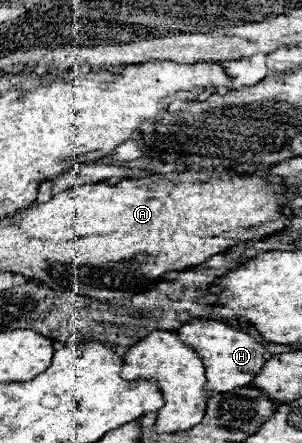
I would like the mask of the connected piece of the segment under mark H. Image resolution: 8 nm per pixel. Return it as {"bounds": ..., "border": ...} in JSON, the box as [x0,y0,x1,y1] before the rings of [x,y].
{"bounds":[180,317,266,393],"border":[[[194,317],[180,327],[180,339],[194,347],[200,357],[204,359],[208,389],[216,393],[226,393],[236,387],[250,385],[252,379],[260,373],[262,363],[266,363],[266,345],[256,341],[250,333],[242,331],[240,327],[232,327],[222,319],[200,319]]]}

